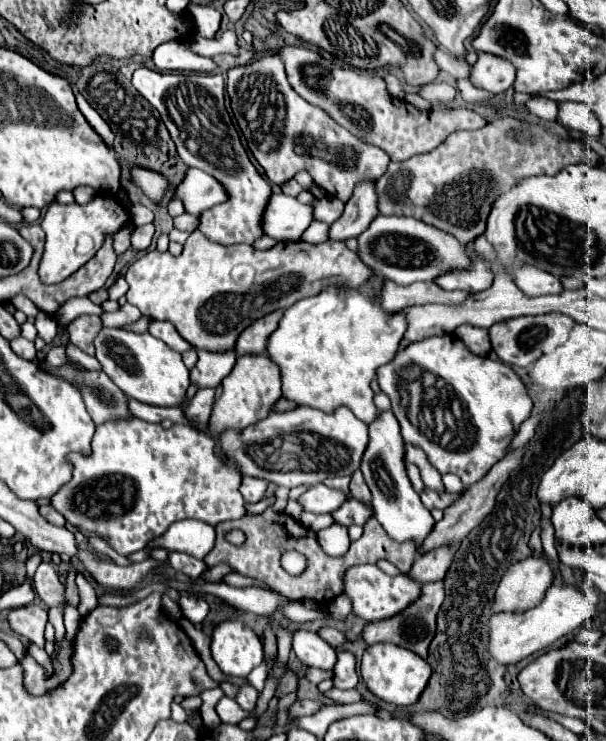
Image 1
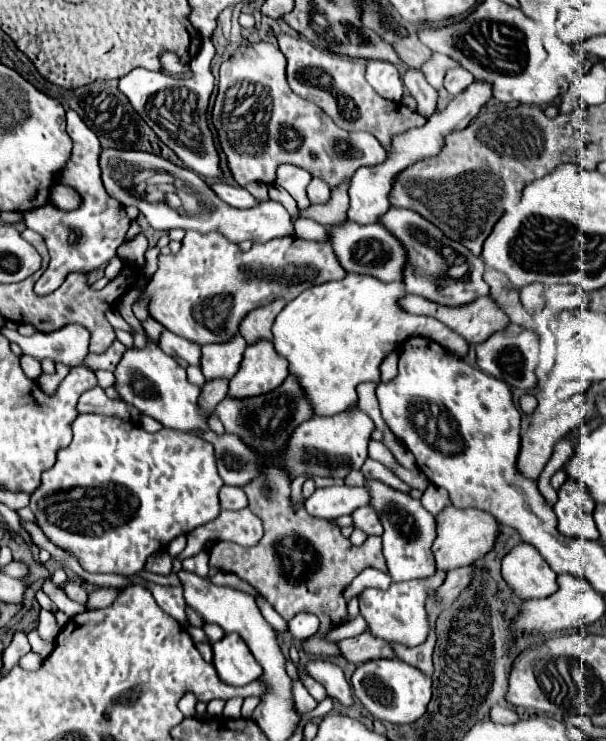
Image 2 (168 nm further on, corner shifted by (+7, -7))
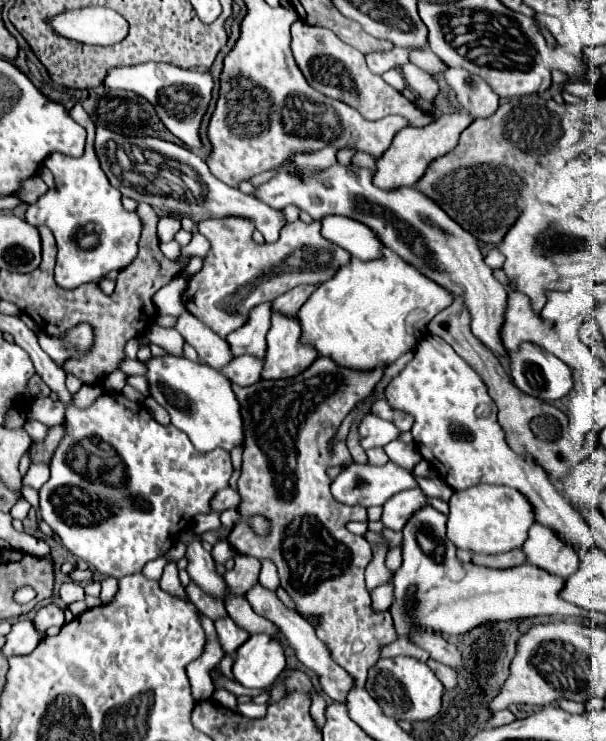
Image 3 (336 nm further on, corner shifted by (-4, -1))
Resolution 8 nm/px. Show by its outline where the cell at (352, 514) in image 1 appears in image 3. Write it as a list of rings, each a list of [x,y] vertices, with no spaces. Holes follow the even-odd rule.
[[[411,488],[407,492],[399,492],[399,496],[393,496],[387,506],[383,506],[383,518],[381,522],[385,528],[391,530],[403,530],[407,520],[421,508],[429,506],[427,496],[421,488]]]

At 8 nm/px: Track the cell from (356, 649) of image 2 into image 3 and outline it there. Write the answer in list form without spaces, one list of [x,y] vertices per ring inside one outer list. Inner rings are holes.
[[[395,640],[395,642],[391,642],[389,646],[383,648],[381,656],[383,656],[383,658],[411,656],[411,658],[417,658],[417,660],[421,660],[421,662],[427,662],[427,660],[429,660],[429,652],[425,652],[423,648],[419,648],[419,646],[413,644],[411,640]]]

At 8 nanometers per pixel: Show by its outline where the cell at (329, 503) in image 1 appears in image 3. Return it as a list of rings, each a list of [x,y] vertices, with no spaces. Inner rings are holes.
[[[387,462],[385,466],[371,466],[371,464],[351,464],[347,466],[331,484],[331,494],[343,502],[343,504],[359,504],[359,506],[383,506],[391,496],[395,496],[397,492],[403,492],[403,490],[409,490],[409,488],[415,488],[417,486],[417,480],[415,476],[397,466],[397,464],[391,464]]]

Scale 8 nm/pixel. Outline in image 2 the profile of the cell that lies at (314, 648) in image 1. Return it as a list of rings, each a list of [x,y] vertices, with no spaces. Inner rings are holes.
[[[318,658],[318,660],[310,660],[306,662],[306,674],[312,676],[316,682],[320,682],[328,696],[340,700],[344,706],[352,704],[352,688],[344,678],[344,672],[330,660],[326,658]]]

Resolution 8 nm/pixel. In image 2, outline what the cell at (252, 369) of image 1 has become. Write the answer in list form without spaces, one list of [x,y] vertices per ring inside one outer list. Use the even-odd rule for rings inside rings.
[[[258,342],[256,346],[248,346],[244,350],[244,358],[240,362],[238,372],[228,382],[226,398],[252,398],[260,394],[268,394],[276,386],[280,386],[286,376],[286,362],[272,350],[272,342]]]

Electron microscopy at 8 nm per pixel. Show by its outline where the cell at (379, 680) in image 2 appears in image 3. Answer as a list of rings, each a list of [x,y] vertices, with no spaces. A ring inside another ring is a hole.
[[[381,658],[371,670],[365,684],[371,698],[383,708],[383,712],[395,720],[429,720],[441,710],[443,684],[431,672],[431,668],[415,658]]]

